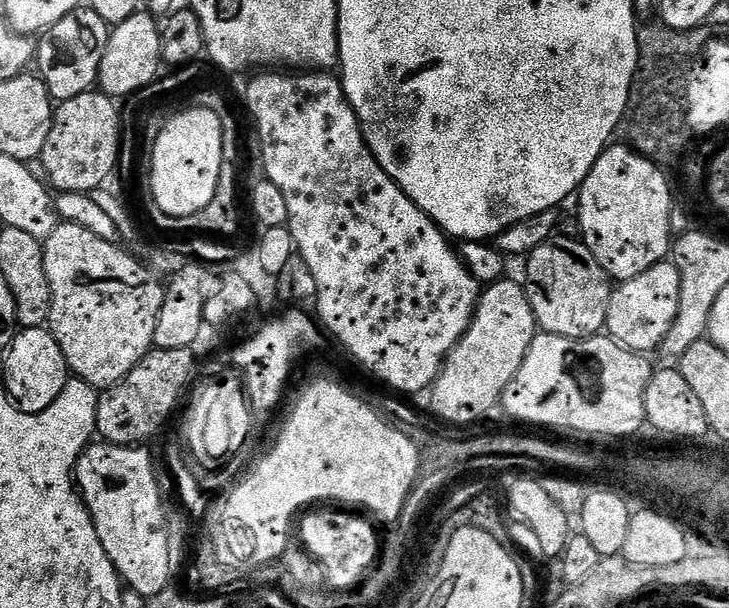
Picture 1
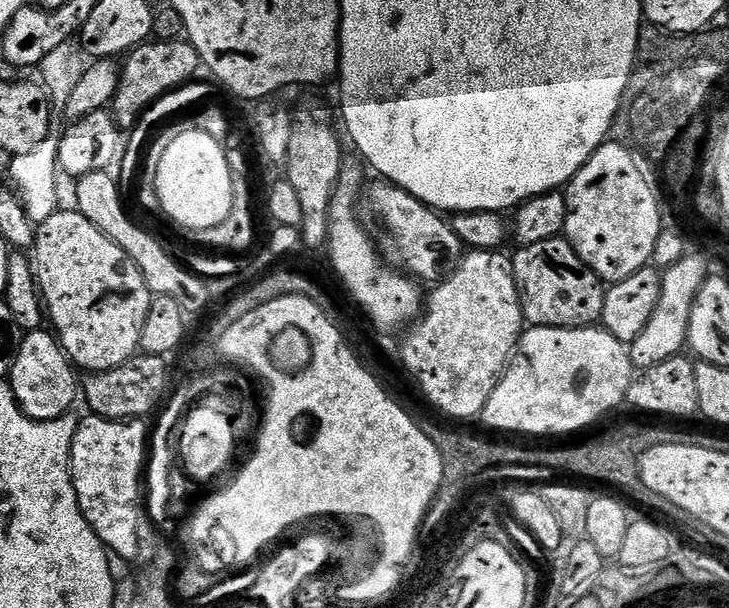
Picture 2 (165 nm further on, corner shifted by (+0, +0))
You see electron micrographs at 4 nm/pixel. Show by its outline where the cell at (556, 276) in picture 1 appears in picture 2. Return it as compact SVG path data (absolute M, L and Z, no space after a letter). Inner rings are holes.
M565 238L534 242L512 256L525 321L538 328L590 328L601 323L606 284Z

